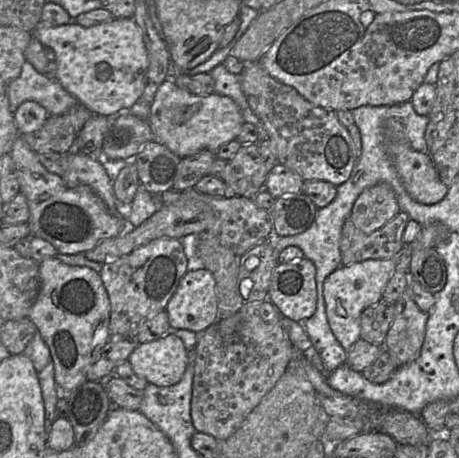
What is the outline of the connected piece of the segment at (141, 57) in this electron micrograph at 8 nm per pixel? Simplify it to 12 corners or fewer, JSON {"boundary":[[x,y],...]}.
{"boundary":[[130,18],[33,30],[94,115],[129,112],[149,59]]}

